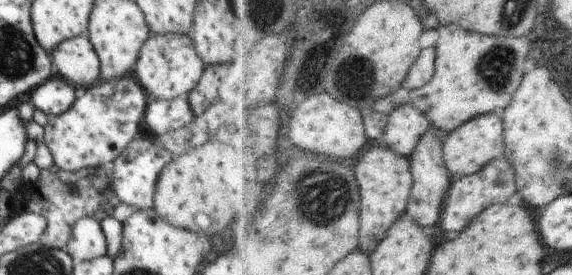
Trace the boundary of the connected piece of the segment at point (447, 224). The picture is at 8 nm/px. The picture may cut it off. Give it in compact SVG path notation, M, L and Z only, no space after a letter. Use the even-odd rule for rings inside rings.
M506 155L499 157L487 165L475 175L469 177L461 177L454 182L452 192L448 193L444 209L441 214L439 227L439 235L441 233L463 233L489 207L499 203L507 203L515 197L515 193L519 191L520 186L517 183L517 170L515 165L509 161Z

